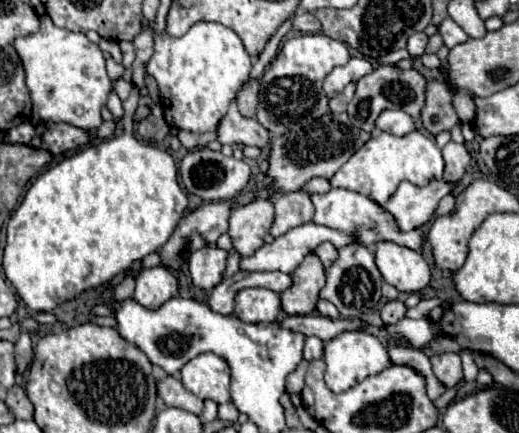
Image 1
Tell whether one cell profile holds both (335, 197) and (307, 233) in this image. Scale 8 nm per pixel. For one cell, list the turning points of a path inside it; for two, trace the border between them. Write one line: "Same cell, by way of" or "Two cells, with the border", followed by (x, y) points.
Two cells, with the border (312, 221), (314, 224), (321, 224), (349, 235), (356, 235), (359, 243)

